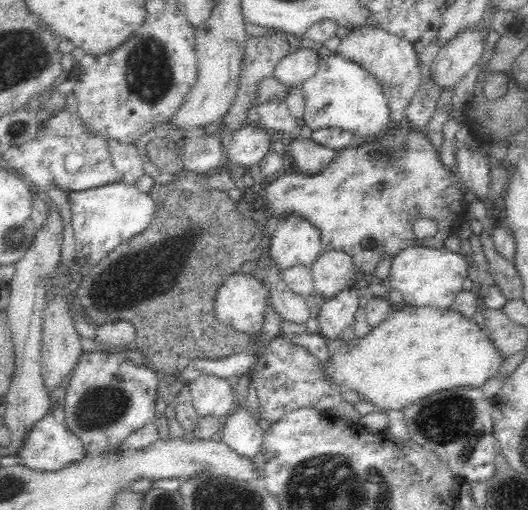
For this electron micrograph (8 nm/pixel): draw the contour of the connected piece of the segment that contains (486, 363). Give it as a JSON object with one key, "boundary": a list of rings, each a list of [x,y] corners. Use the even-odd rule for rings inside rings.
{"boundary":[[[405,304],[396,306],[386,321],[383,321],[378,327],[372,328],[371,330],[372,331],[364,338],[357,338],[356,341],[352,342],[349,348],[340,341],[328,338],[327,349],[329,350],[330,364],[327,367],[327,373],[330,373],[336,381],[340,382],[340,384],[345,387],[353,388],[355,391],[359,392],[365,400],[375,404],[378,409],[382,409],[383,411],[385,411],[386,408],[400,410],[404,405],[410,403],[410,401],[416,401],[416,399],[420,399],[420,397],[424,397],[424,395],[430,395],[430,393],[442,389],[462,387],[464,385],[480,388],[488,379],[500,375],[502,365],[504,365],[504,361],[506,361],[508,357],[508,355],[493,342],[492,334],[488,335],[488,333],[486,333],[488,332],[486,328],[482,329],[472,317],[466,317],[462,312],[452,309],[451,307],[436,307],[435,305],[410,306]]]}

